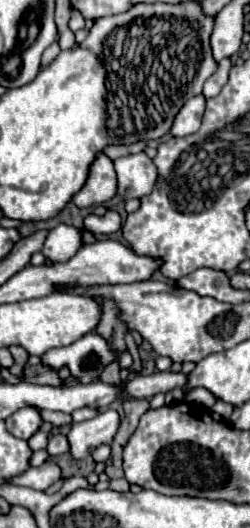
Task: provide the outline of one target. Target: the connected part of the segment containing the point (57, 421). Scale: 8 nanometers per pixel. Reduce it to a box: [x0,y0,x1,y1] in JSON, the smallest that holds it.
[36,408,72,428]

